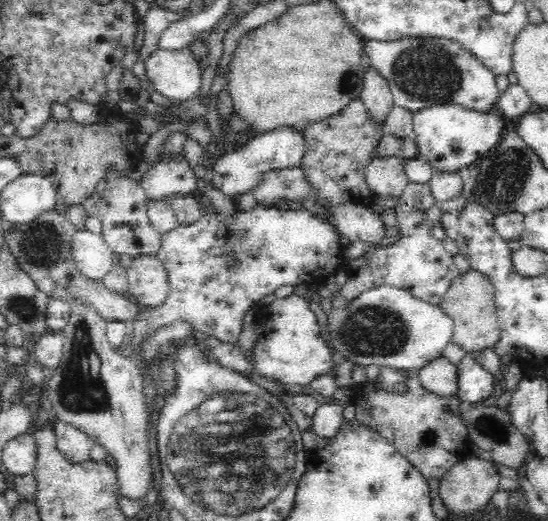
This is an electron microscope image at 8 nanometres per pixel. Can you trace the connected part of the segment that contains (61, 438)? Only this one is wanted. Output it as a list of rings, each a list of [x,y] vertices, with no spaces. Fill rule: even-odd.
[[[59,420],[55,423],[54,433],[57,449],[69,464],[77,466],[90,460],[90,449],[94,442],[83,431]]]

